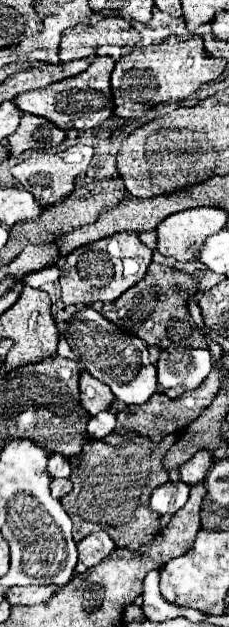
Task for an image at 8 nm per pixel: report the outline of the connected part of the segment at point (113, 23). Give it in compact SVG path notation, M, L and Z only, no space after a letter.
M104 17L94 25L74 25L62 33L58 57L62 63L96 55L100 45L136 45L140 35L122 17Z

